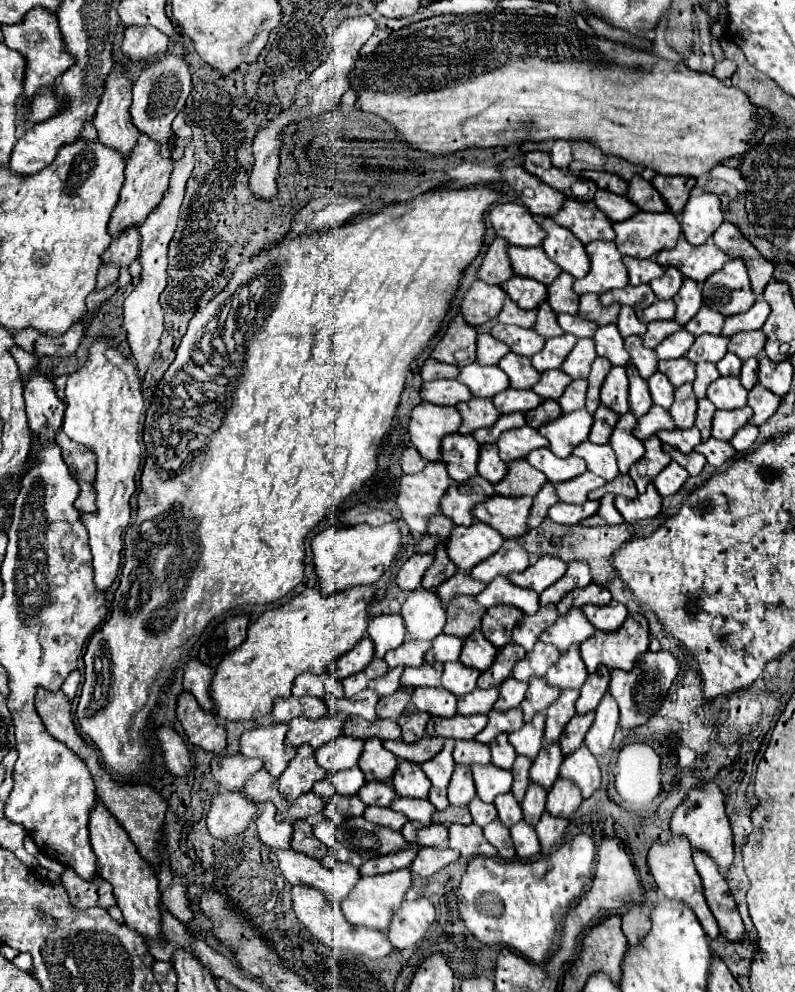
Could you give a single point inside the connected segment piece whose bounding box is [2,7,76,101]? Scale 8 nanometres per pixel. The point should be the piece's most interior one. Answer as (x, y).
(38, 38)

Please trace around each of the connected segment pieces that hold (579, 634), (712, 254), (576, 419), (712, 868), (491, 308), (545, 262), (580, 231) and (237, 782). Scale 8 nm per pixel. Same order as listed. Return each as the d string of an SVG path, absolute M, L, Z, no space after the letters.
M572 607L572 611L560 615L552 627L548 627L546 633L540 635L544 643L552 643L560 653L564 653L572 643L582 643L588 637L594 635L592 623L584 619L584 613L580 607Z
M684 237L678 239L678 245L668 251L658 253L658 263L662 267L678 267L684 277L704 283L704 279L718 271L726 263L724 251L720 251L714 243L704 243L704 245L690 245Z
M586 409L562 413L560 419L542 425L538 431L550 441L550 449L556 457L568 457L576 445L588 439L592 427L592 415Z
M694 849L692 855L694 855L696 869L702 877L704 895L710 905L710 911L714 913L714 917L720 925L720 935L726 941L740 941L744 935L744 923L740 919L736 901L730 895L724 875L718 871L716 863L712 863L712 859L708 855L704 855L704 851Z
M476 281L468 289L466 299L460 305L460 311L468 321L468 325L480 327L492 321L502 311L504 299L506 299L506 293L500 285L488 285L484 281Z
M512 245L508 247L508 251L510 251L508 255L516 275L530 277L544 285L550 285L562 273L562 269L548 259L542 247L514 247Z
M568 197L560 213L554 215L552 219L558 225L570 229L584 245L596 239L614 241L612 221L596 207L594 201L584 203L584 201L576 201Z
M240 753L212 757L212 775L224 791L242 791L248 775L260 771L262 767L264 763L260 759L248 759Z

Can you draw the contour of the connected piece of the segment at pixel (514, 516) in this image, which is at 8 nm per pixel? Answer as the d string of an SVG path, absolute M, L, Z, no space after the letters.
M492 495L484 503L476 505L472 515L478 521L500 531L504 539L518 539L526 533L526 519L530 507L532 507L532 499Z

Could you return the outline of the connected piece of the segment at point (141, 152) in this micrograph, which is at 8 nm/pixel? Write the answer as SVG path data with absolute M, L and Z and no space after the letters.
M140 135L136 141L136 147L128 159L126 165L126 181L124 187L120 191L120 199L118 205L112 213L108 231L110 235L118 235L120 231L138 225L140 221L144 221L148 217L148 213L162 201L164 191L168 189L168 181L170 181L170 173L172 173L172 159L166 159L160 155L160 143L156 143L152 137L148 135Z

